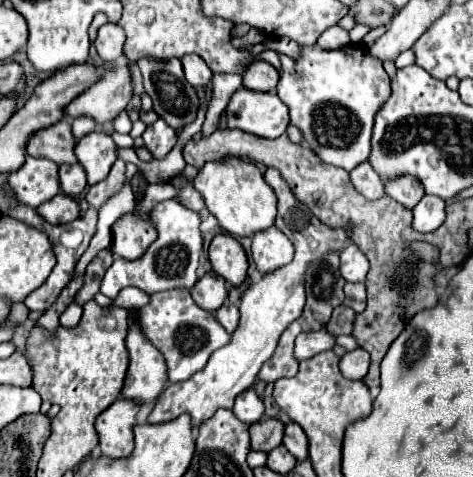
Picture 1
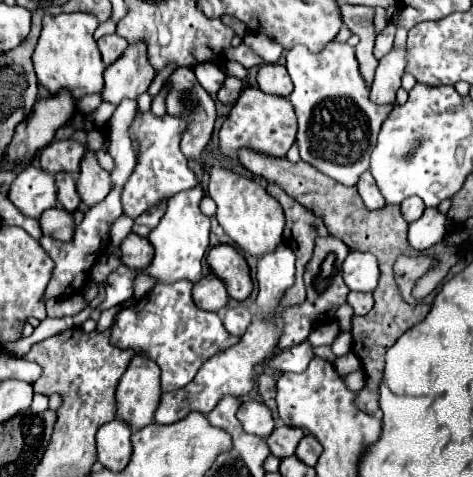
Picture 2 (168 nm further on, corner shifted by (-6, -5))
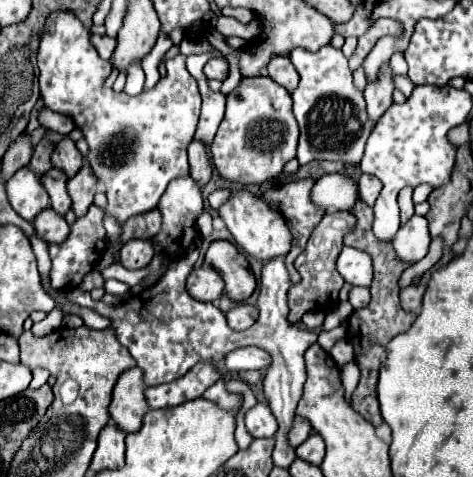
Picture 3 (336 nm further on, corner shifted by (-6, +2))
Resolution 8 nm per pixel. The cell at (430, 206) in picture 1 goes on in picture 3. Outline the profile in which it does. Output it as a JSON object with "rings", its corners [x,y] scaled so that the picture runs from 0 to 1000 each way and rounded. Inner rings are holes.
{"rings":[[[873,451],[856,472],[844,476],[831,497],[831,518],[839,543],[852,551],[882,551],[903,535],[911,497],[903,493],[903,459],[890,451]]]}

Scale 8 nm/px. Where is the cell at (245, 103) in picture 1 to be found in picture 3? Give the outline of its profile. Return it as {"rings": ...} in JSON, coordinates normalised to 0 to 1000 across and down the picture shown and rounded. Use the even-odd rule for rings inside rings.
{"rings":[[[514,161],[497,191],[480,199],[480,229],[476,245],[459,270],[459,283],[442,308],[446,342],[455,346],[459,363],[488,384],[510,388],[552,388],[594,367],[594,354],[607,338],[624,329],[628,312],[632,266],[615,233],[615,199],[594,178],[581,178],[573,161]]]}

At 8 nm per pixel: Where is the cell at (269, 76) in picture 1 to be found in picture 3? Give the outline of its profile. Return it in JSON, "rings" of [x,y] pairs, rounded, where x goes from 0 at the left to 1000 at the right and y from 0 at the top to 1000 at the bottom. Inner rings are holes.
{"rings":[[[577,119],[573,132],[564,136],[564,149],[569,149],[569,161],[581,174],[598,178],[611,195],[628,187],[628,178],[632,178],[632,153],[624,149],[619,132],[611,128],[611,119]]]}

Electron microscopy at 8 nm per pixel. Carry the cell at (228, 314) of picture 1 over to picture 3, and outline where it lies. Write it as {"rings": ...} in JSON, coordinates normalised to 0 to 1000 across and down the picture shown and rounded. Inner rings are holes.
{"rings":[[[501,635],[484,656],[480,656],[480,677],[497,694],[518,694],[543,673],[548,648],[522,635]]]}

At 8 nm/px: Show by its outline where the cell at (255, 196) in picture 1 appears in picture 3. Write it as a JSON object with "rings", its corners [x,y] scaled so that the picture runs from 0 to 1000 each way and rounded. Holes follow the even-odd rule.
{"rings":[[[488,400],[488,421],[467,430],[463,455],[476,463],[480,480],[497,497],[497,509],[514,518],[514,526],[539,539],[552,551],[564,551],[577,539],[603,539],[615,522],[615,488],[598,463],[598,451],[577,442],[564,426],[556,426],[543,409],[526,400]]]}

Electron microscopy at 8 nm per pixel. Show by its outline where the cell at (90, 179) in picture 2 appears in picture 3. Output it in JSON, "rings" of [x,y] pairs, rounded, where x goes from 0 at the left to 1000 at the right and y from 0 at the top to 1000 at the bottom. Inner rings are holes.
{"rings":[[[175,346],[175,354],[154,375],[146,375],[142,405],[150,413],[154,447],[163,455],[175,455],[184,447],[184,438],[197,430],[197,413],[205,405],[201,367],[192,363],[192,354],[184,354],[184,346]]]}

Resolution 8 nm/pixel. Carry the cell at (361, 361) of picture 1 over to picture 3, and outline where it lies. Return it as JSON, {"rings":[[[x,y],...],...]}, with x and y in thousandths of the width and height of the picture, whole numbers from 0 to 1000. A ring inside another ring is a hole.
{"rings":[[[717,711],[696,740],[700,740],[704,757],[708,757],[717,769],[725,769],[725,765],[738,761],[738,757],[746,757],[746,723],[742,723],[734,711]]]}

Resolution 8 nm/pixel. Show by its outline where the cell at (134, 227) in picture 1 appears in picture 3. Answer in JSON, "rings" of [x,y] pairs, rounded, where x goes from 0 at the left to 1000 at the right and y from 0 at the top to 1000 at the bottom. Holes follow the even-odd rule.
{"rings":[[[277,501],[260,514],[252,530],[252,547],[268,564],[302,564],[323,543],[323,514],[302,501]]]}

